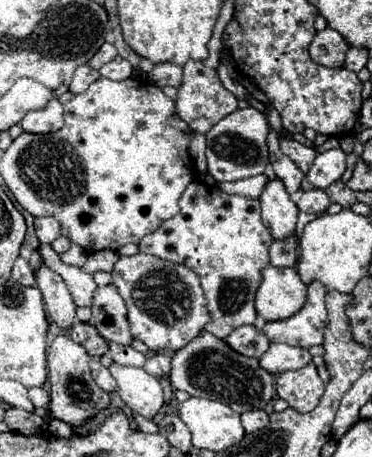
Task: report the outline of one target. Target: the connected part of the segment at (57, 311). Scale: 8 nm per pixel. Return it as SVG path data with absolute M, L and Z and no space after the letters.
M45 264L35 272L35 278L37 278L39 290L43 292L45 308L47 308L51 322L63 330L71 328L77 306L65 286L65 282L61 282L61 278L57 278L57 274L53 274Z

